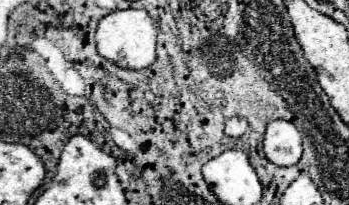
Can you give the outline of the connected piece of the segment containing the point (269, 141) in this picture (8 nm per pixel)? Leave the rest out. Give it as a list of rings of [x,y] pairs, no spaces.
[[[271,121],[263,139],[265,157],[281,167],[295,165],[301,159],[301,135],[289,121]]]

